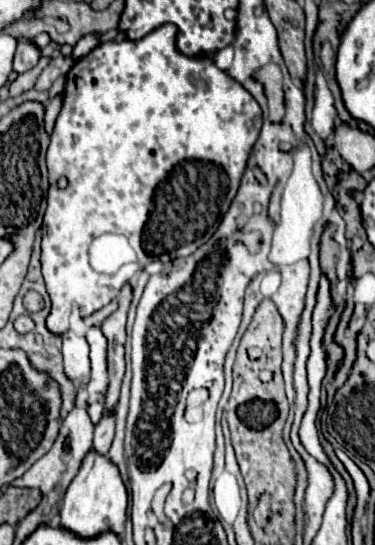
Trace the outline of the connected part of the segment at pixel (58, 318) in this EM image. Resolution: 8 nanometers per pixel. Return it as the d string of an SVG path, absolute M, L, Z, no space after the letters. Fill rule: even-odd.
M163 24L157 30L149 32L147 36L143 36L141 40L135 40L135 42L133 40L123 40L123 42L99 44L85 58L77 60L67 74L67 86L65 86L65 92L63 92L63 108L61 108L61 114L57 118L55 130L51 134L51 144L47 148L49 189L47 192L47 210L45 210L45 218L43 218L43 242L41 242L43 278L45 278L45 284L47 284L47 294L51 298L51 312L47 316L47 328L49 328L51 334L61 336L63 332L67 332L73 308L83 318L101 310L105 304L109 304L119 294L121 286L125 282L129 282L129 278L139 268L143 268L147 262L151 262L151 260L169 262L169 260L175 260L179 256L193 254L197 250L197 246L203 244L217 230L217 224L219 224L221 216L225 214L229 202L233 200L233 196L239 188L239 180L241 180L241 174L245 170L249 152L251 152L251 148L253 148L253 144L259 136L259 130L261 130L259 104L239 82L235 82L233 78L229 78L229 74L219 70L213 64L211 58L207 58L207 56L189 58L189 56L181 54L175 46L175 36L177 36L177 28L173 24ZM59 178L67 178L65 188L59 188ZM119 238L129 240L129 246L135 252L135 262L123 264L113 274L97 272L91 264L95 264L95 258L111 256L111 248L119 244Z

